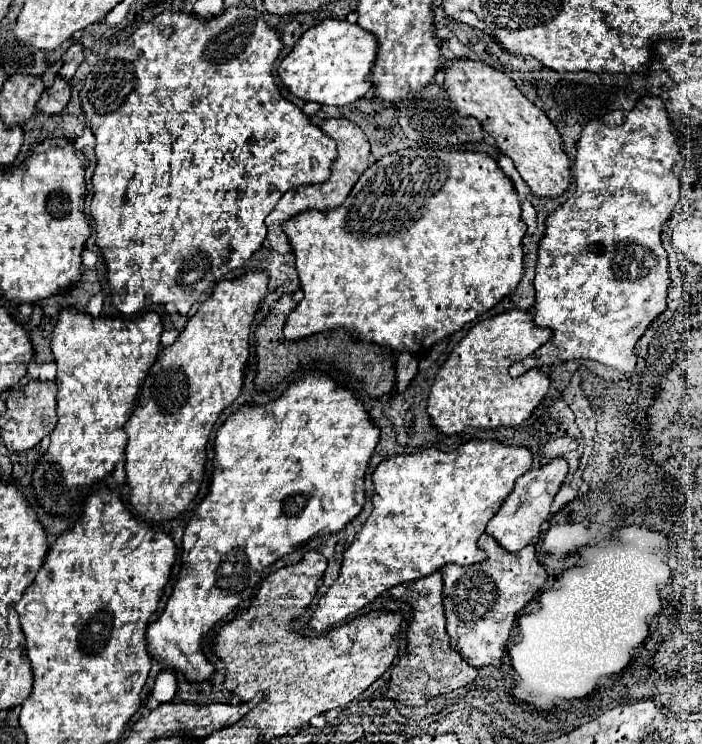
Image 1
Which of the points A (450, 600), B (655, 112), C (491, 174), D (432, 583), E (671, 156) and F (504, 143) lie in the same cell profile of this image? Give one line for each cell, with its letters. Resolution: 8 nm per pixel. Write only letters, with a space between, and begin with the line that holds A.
A
B E
C
D
F

